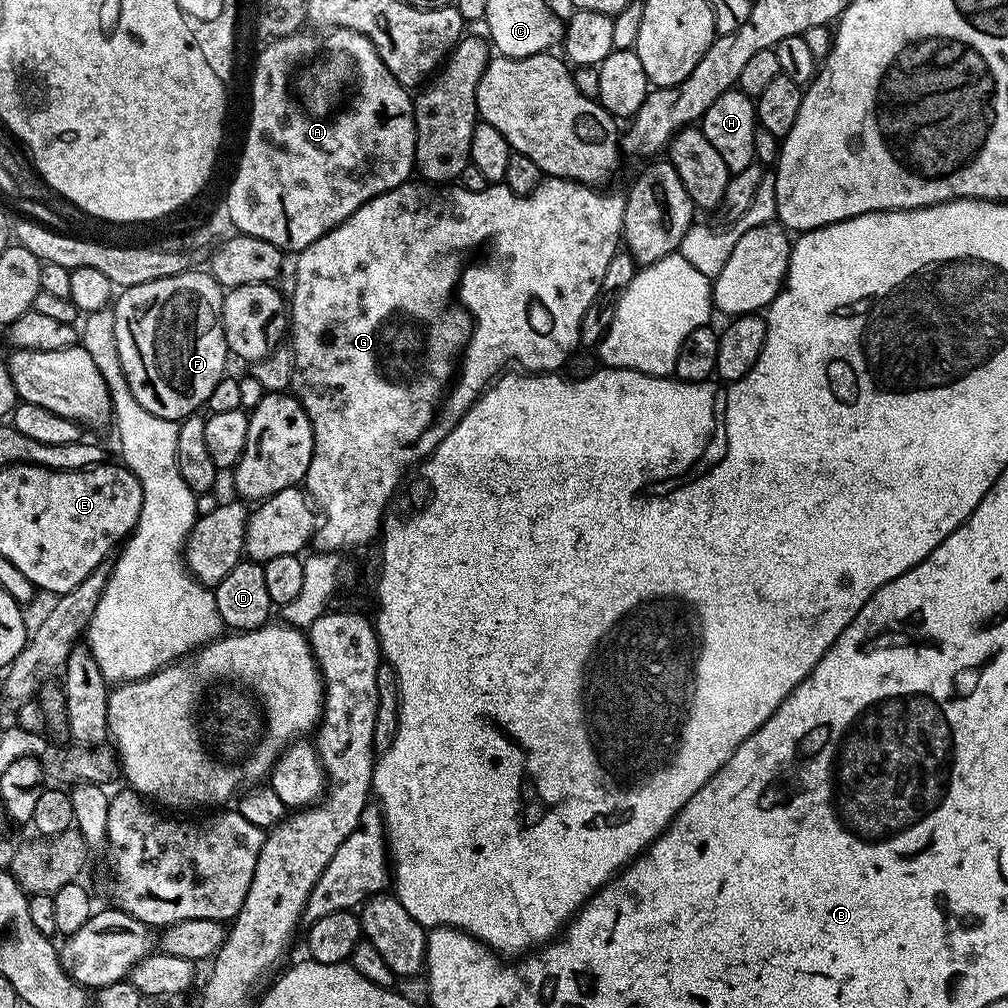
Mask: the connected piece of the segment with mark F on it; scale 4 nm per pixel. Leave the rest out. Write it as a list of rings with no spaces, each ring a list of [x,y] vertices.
[[[189,270],[170,278],[158,278],[154,282],[142,282],[142,286],[130,286],[123,289],[114,300],[114,311],[116,313],[116,317],[114,318],[114,334],[118,342],[118,358],[122,358],[124,377],[134,394],[134,398],[138,398],[138,402],[142,406],[146,406],[146,410],[150,410],[150,414],[154,414],[158,418],[166,418],[167,420],[175,420],[177,422],[183,420],[186,416],[199,413],[207,405],[210,394],[214,391],[214,386],[218,386],[218,382],[225,376],[227,368],[224,367],[227,366],[228,360],[230,361],[228,343],[224,337],[222,322],[220,321],[225,289],[221,288],[220,283],[213,278],[211,271],[196,271]]]

